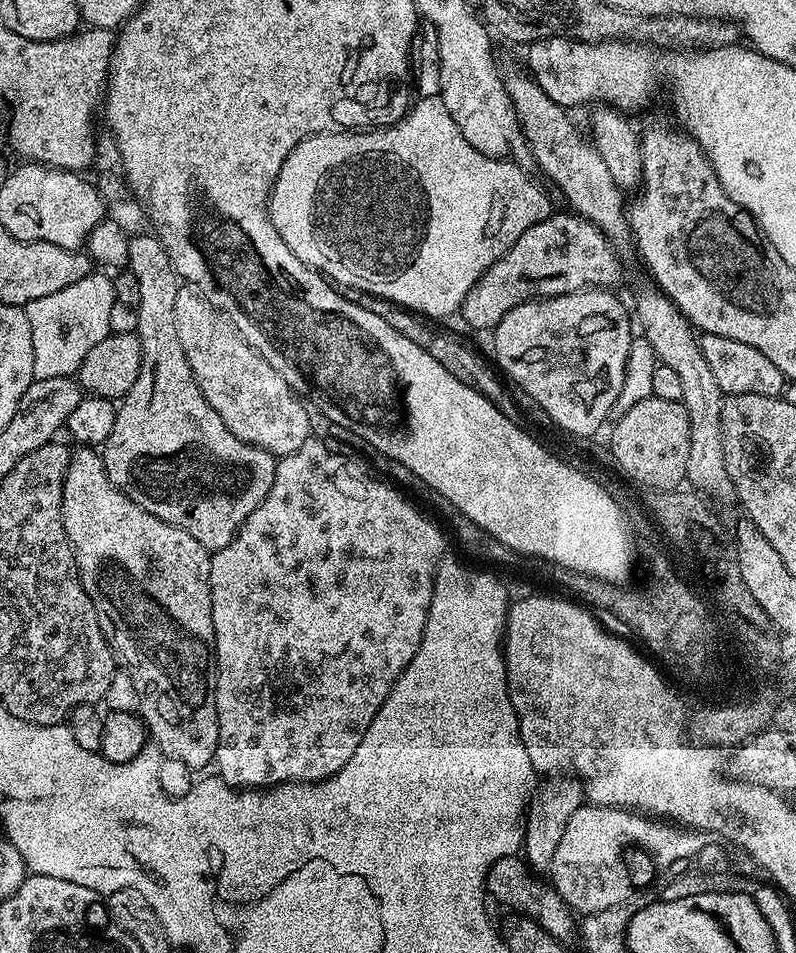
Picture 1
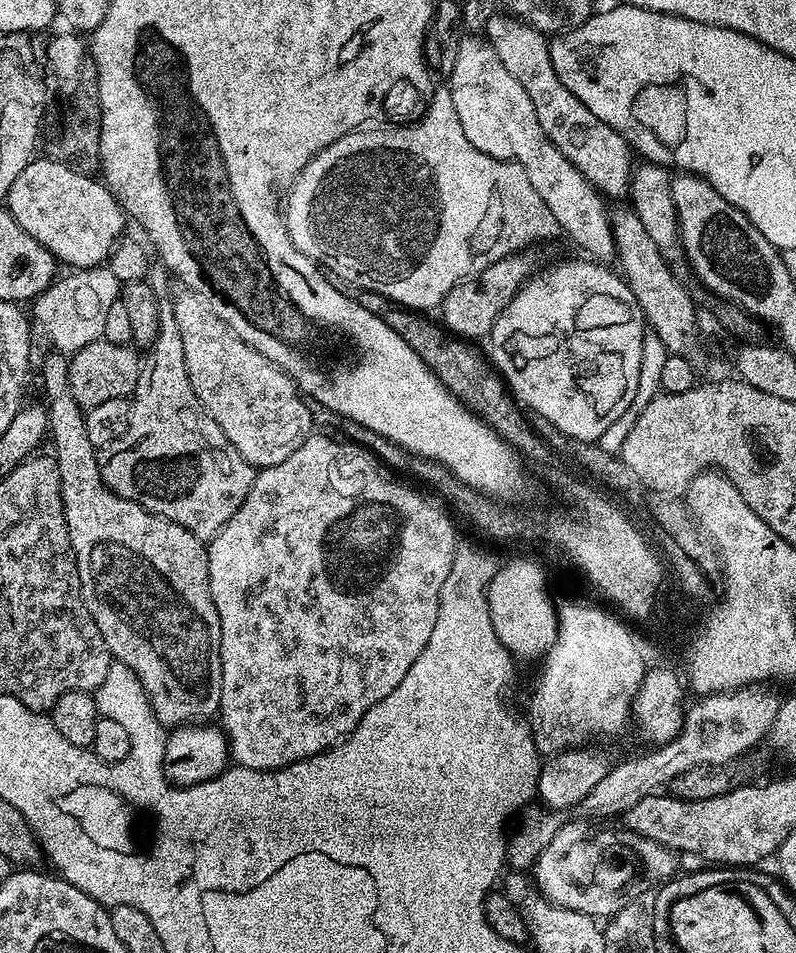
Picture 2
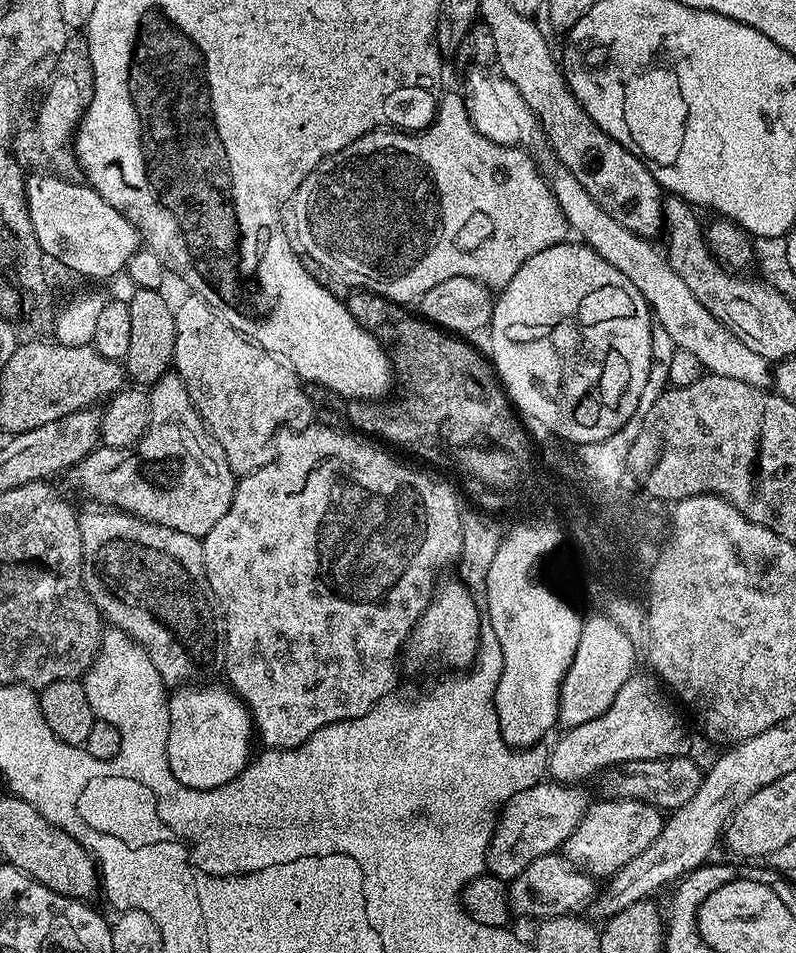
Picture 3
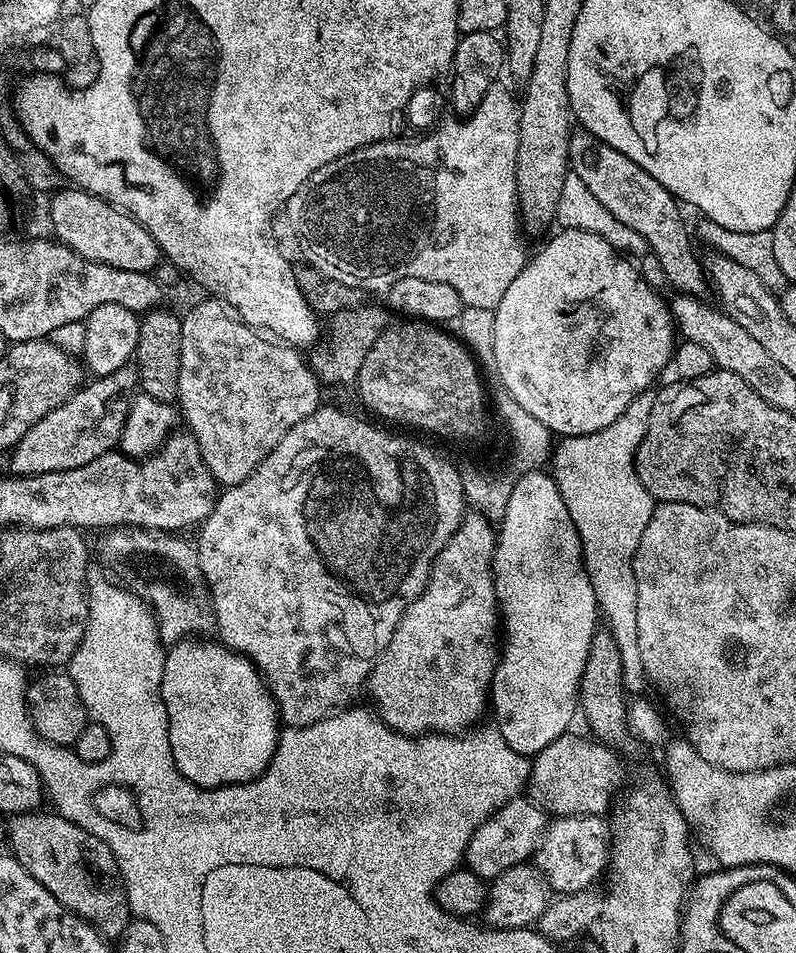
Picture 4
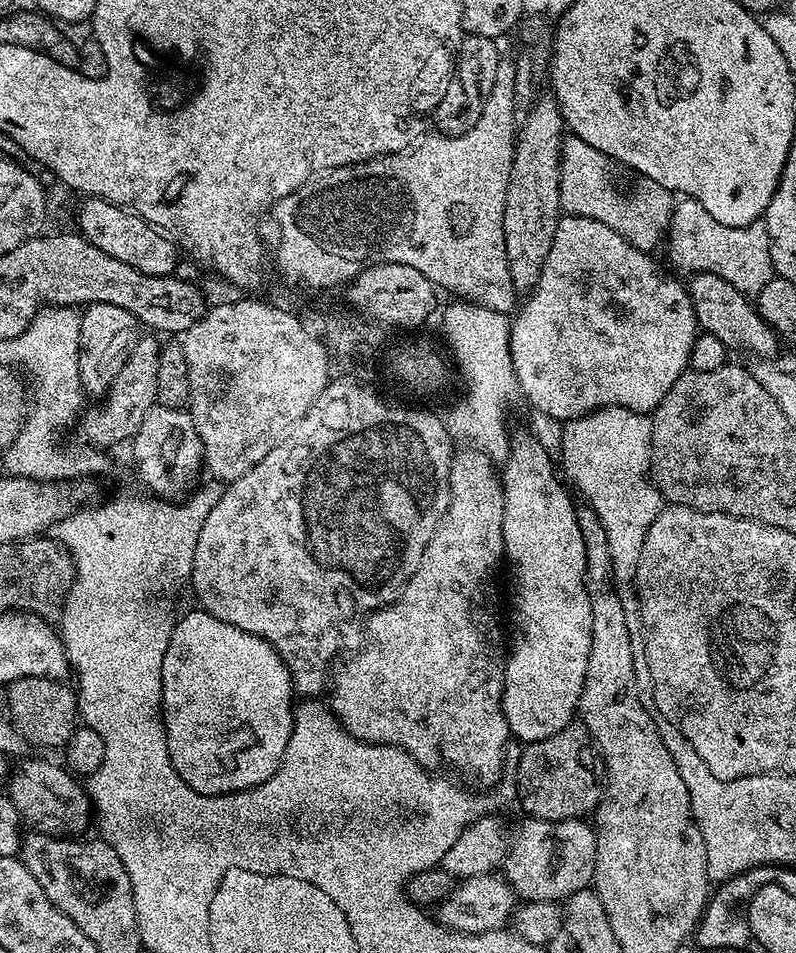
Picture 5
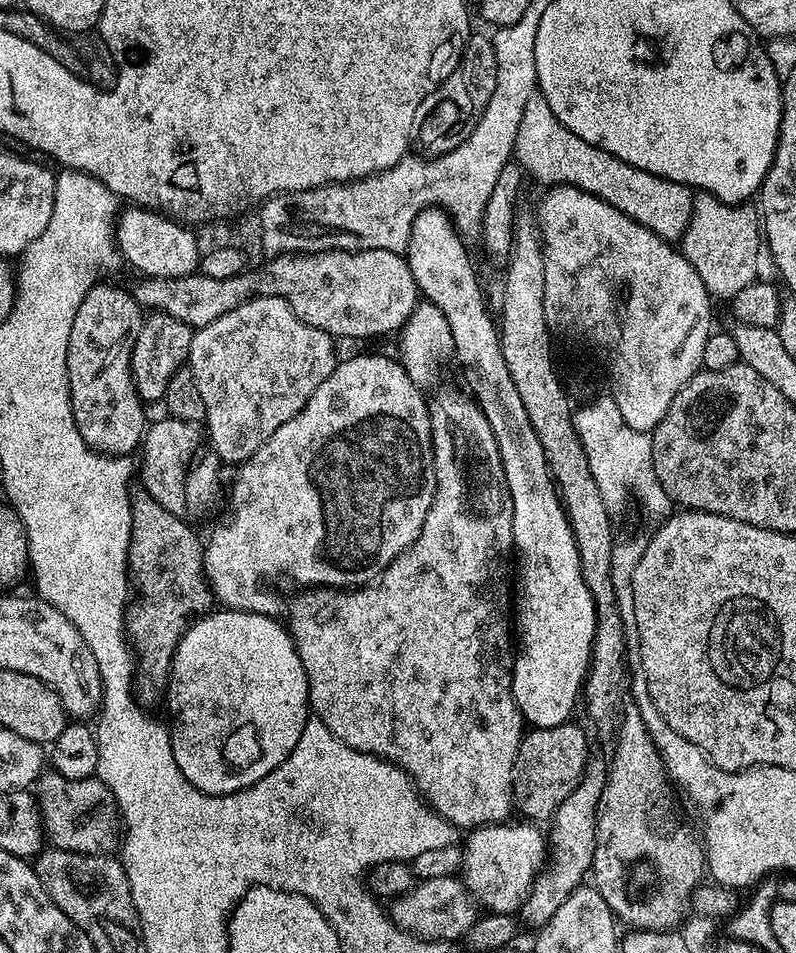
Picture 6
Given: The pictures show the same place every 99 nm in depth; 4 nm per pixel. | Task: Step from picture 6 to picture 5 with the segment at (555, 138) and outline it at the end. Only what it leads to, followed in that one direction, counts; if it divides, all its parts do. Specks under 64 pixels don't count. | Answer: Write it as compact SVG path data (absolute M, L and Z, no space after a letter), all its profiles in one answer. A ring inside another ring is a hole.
M565 135L560 147L561 209L570 216L594 218L622 234L630 246L649 254L655 253L655 248L665 243L668 234L674 193L639 174L633 175L627 186L620 172L621 165L602 154L602 150L594 150L594 146L582 142L582 138Z

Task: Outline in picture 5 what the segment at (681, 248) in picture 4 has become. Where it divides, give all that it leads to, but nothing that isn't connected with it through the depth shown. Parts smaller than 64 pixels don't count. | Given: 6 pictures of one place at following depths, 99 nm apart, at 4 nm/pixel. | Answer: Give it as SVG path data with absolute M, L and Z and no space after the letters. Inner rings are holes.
M697 272L687 281L688 297L694 306L697 325L703 331L722 338L729 350L749 352L752 358L772 358L776 354L778 337L774 329L766 323L756 310L755 303L745 293L740 292L726 278L713 272Z

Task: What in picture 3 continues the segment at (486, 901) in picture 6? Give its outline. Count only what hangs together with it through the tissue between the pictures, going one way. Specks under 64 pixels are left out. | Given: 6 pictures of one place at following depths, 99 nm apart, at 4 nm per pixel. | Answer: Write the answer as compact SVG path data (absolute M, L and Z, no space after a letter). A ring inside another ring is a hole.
M603 798L597 802L589 803L588 812L578 822L574 834L564 844L563 855L573 866L578 866L581 872L587 872L593 878L611 877L630 858L638 858L658 834L664 829L665 813L641 800L617 800Z

